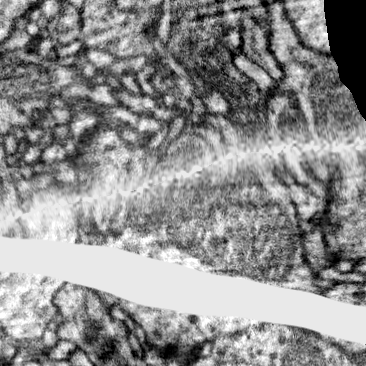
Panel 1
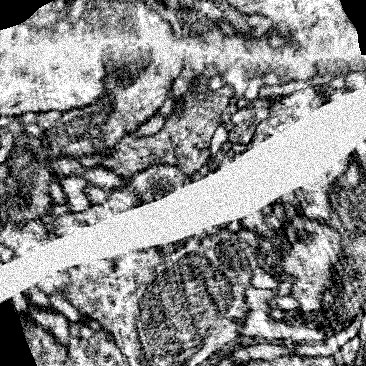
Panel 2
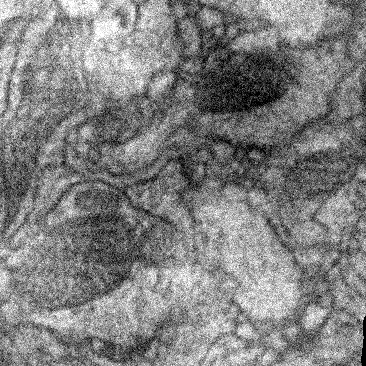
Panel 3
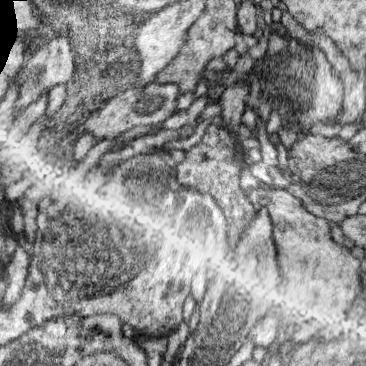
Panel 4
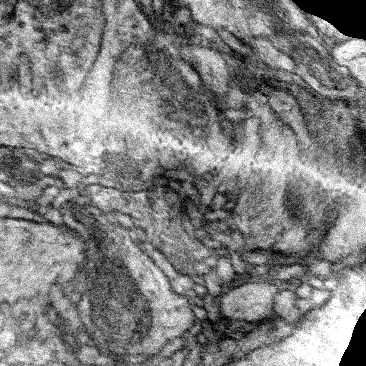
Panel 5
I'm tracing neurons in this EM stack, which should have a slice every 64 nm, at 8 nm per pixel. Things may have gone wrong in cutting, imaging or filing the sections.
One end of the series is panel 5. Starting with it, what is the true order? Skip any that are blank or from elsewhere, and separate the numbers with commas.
5, 2, 4, 1, 3

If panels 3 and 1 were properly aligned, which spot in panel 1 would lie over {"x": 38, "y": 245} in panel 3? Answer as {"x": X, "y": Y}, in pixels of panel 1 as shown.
{"x": 268, "y": 198}

